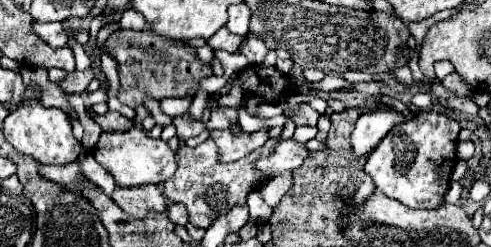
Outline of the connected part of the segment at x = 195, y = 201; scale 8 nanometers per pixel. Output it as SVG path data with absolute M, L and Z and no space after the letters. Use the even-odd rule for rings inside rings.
M212 139L200 143L194 149L180 145L180 149L176 151L178 169L176 169L174 177L170 177L164 183L164 195L172 203L184 203L186 205L188 215L190 215L190 223L194 227L208 229L218 215L228 213L236 205L246 205L248 193L258 191L262 187L262 183L266 183L268 177L262 171L258 171L254 163L262 157L268 157L274 151L274 147L278 145L278 141L280 139L270 139L264 147L256 149L248 157L234 161L234 163L220 163L218 161L218 149L216 149L216 143Z

